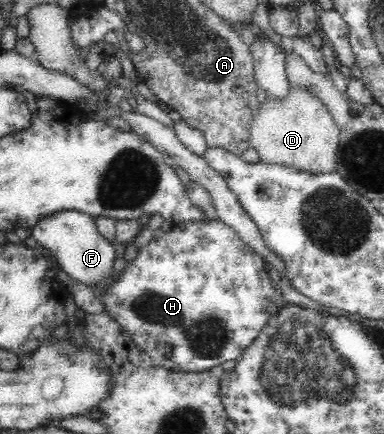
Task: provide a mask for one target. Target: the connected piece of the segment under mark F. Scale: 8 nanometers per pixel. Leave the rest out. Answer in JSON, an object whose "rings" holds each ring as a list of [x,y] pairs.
{"rings":[[[75,211],[56,213],[38,222],[31,230],[31,236],[38,242],[38,250],[48,249],[54,255],[56,263],[68,277],[99,294],[98,285],[114,271],[116,249],[112,242],[98,234],[94,220],[85,213]]]}

